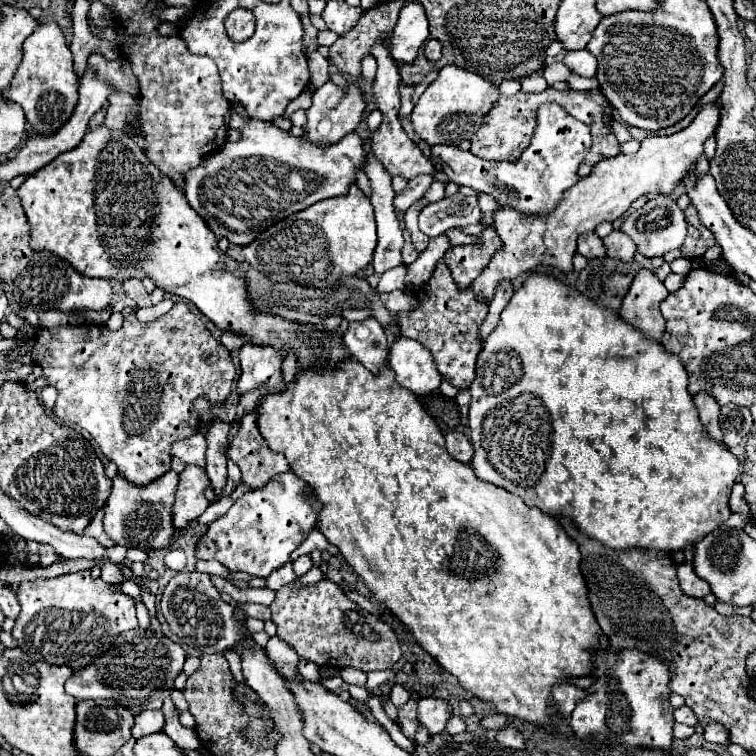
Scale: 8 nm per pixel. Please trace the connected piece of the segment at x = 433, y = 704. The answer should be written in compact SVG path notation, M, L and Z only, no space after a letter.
M426 696L418 704L418 722L422 722L430 734L438 734L446 728L446 722L452 718L454 708L444 698Z

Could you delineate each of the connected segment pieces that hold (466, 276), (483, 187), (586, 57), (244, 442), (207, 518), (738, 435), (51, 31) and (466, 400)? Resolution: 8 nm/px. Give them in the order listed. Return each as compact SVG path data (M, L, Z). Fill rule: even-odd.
M486 224L482 226L484 232L480 236L480 244L454 246L444 254L444 262L460 288L468 288L490 262L490 256L494 256L494 252L502 246L496 230Z
M542 104L538 108L538 126L530 140L530 146L522 152L518 162L488 162L472 152L464 152L458 146L436 144L430 146L432 158L442 166L446 176L460 184L470 186L478 192L494 196L500 206L514 206L524 214L548 214L556 208L562 194L578 182L578 166L592 146L590 128L574 120L558 104Z
M588 50L566 52L564 64L566 64L572 72L576 72L576 74L580 74L580 76L584 76L584 78L594 78L594 74L596 74L596 58L594 58Z
M246 414L238 424L238 434L228 448L228 458L234 460L242 470L242 482L258 490L268 484L274 476L290 472L290 466L282 454L274 454L264 442L256 426L256 414Z
M223 497L219 501L211 503L197 520L205 525L210 524L220 516L223 516L233 504L233 499L230 497Z
M726 404L726 406L722 406L720 428L724 432L724 444L728 448L740 444L742 438L750 434L752 424L754 424L754 420L752 420L748 408L738 406L738 404Z
M40 22L40 26L24 40L24 56L22 62L18 66L18 70L12 76L12 84L10 88L6 88L4 96L16 104L22 106L26 120L32 124L32 128L38 134L50 136L54 134L74 112L76 104L78 104L78 84L76 84L76 74L72 68L72 52L64 40L64 34L60 30L60 26L56 22Z
M460 390L460 392L458 392L456 404L458 404L460 416L462 416L462 426L466 426L466 420L468 420L468 404L470 404L470 394L468 394L468 390Z

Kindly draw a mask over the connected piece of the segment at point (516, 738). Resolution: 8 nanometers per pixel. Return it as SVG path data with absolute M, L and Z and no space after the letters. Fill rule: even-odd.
M512 726L502 728L502 730L498 732L496 740L498 740L500 744L508 746L508 748L524 748L524 738L522 738L522 734L520 734L516 728L512 728Z

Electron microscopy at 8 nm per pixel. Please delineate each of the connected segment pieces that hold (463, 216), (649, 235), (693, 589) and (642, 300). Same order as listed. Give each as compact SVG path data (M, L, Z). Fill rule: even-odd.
M454 194L454 196L446 196L440 202L428 204L420 216L420 230L434 238L444 234L450 228L462 228L462 226L470 226L470 224L480 224L482 220L482 212L478 206L478 198L476 196L464 196L464 194Z
M654 196L642 208L626 216L620 230L634 240L640 254L652 258L652 256L664 256L666 252L682 246L686 238L686 220L676 200L672 200L670 196Z
M692 564L678 566L678 580L680 580L680 588L682 588L682 592L686 592L686 596L704 598L710 592L710 586L696 576Z
M640 270L622 302L620 316L640 328L646 336L660 342L664 334L664 318L660 314L660 302L668 296L666 286L654 276L652 270Z

